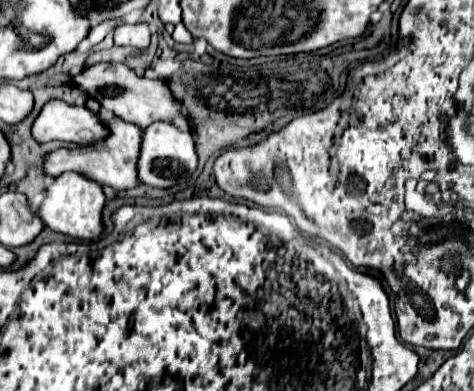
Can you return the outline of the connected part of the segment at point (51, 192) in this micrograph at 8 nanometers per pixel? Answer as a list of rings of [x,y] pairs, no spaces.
[[[62,173],[56,179],[56,183],[46,189],[46,199],[38,215],[44,221],[44,225],[56,233],[64,233],[80,241],[96,241],[104,233],[104,221],[102,221],[104,205],[106,205],[106,195],[100,183],[80,173]]]

